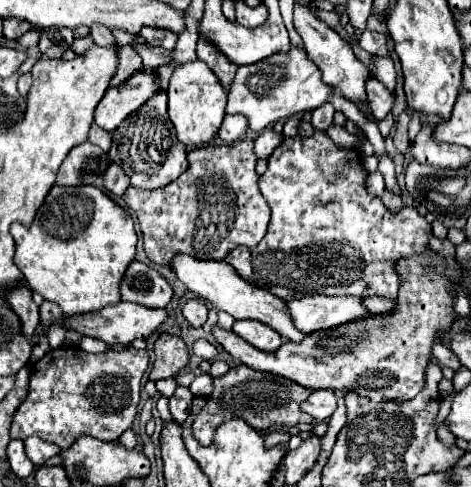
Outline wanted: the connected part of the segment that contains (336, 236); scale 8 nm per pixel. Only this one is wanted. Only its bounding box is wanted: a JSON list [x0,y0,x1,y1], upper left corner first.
[226,131,432,299]

